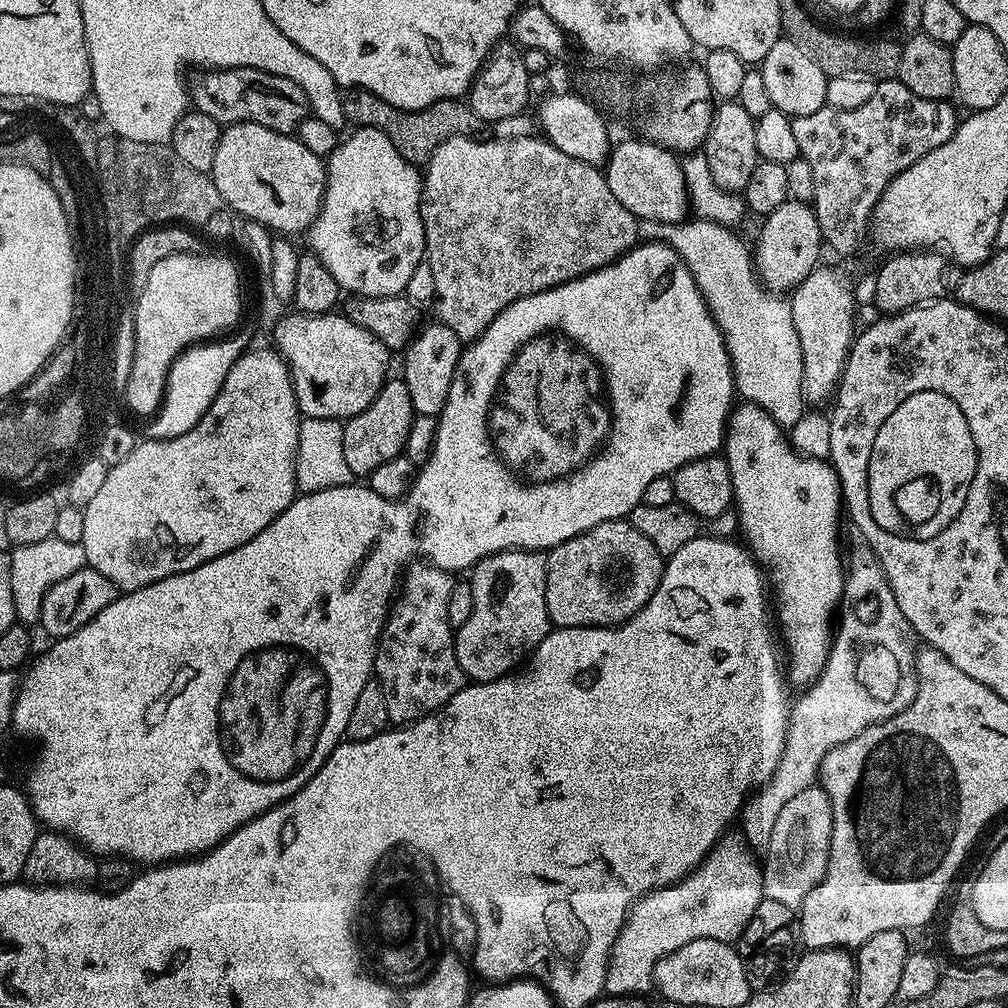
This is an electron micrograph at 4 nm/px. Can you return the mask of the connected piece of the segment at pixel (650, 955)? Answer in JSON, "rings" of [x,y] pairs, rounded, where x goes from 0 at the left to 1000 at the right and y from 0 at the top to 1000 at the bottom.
{"rings":[[[719,827],[702,844],[702,850],[683,869],[660,881],[640,885],[623,904],[603,951],[599,984],[603,988],[632,988],[647,984],[649,958],[681,935],[708,931],[729,938],[758,893],[756,857],[737,828]]]}

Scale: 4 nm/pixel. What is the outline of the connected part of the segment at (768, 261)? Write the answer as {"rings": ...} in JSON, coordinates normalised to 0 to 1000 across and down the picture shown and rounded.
{"rings":[[[784,196],[757,215],[758,223],[748,240],[749,268],[755,281],[769,291],[785,291],[814,261],[813,218],[806,205],[805,201]]]}

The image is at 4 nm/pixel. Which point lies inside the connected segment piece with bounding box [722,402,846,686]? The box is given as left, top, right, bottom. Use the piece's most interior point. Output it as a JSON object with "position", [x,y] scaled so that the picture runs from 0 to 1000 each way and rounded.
{"position":[781,501]}

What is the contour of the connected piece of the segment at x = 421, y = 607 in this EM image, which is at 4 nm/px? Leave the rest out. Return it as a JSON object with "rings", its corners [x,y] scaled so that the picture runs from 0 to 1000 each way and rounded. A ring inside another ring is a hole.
{"rings":[[[413,558],[400,568],[395,590],[386,606],[381,624],[377,630],[377,640],[373,642],[373,661],[371,674],[383,688],[383,708],[390,719],[410,718],[446,696],[454,685],[458,685],[462,672],[452,652],[452,633],[450,624],[442,609],[442,597],[446,597],[446,585],[450,578],[447,567],[440,567],[424,558]]]}

